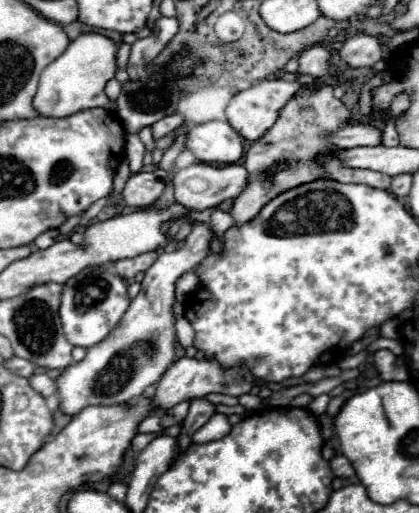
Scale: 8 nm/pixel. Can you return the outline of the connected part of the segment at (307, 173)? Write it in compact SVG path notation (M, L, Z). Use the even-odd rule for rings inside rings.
M320 84L314 90L302 86L280 110L274 126L268 128L264 136L258 138L246 152L244 168L248 170L248 182L244 190L236 196L232 206L232 216L236 224L246 224L248 220L252 220L252 216L256 216L256 212L260 212L260 208L264 208L264 204L268 204L278 194L324 176L338 182L358 182L358 184L368 184L372 188L388 190L390 188L388 176L374 170L344 166L342 160L338 158L338 152L342 148L336 148L328 142L328 134L352 122L354 122L352 112L346 108L346 104L342 104L342 100L334 98L334 88L330 84ZM316 156L330 156L330 158L316 160ZM278 162L284 162L284 166L276 168ZM274 168L276 172L270 172Z

